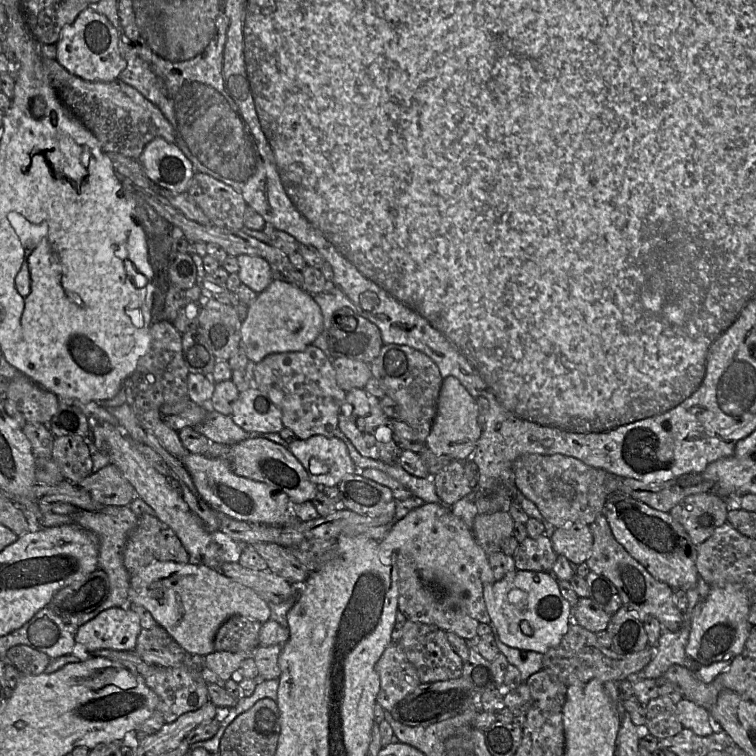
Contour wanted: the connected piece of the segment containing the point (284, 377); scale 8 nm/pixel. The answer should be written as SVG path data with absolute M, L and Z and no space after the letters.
M310 344L303 351L274 353L256 363L252 385L264 393L282 412L284 427L291 429L298 439L314 435L334 436L338 427L340 407L346 392L336 381L332 359Z

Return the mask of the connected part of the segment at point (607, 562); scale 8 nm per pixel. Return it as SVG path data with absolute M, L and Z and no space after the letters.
M600 514L589 525L593 535L593 546L587 564L591 571L608 578L617 588L623 606L635 612L643 621L649 615L655 616L663 630L678 631L684 621L684 614L675 604L675 590L668 584L657 580L649 571L634 559L616 540L604 514Z

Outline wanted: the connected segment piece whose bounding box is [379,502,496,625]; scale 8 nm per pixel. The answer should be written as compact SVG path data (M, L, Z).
M441 502L424 503L398 520L379 543L383 551L397 551L408 556L415 564L421 578L429 584L442 588L454 597L454 604L462 612L480 623L491 625L491 618L485 605L483 590L485 584L496 580L489 565L488 555L475 540L472 530L452 513L449 506Z

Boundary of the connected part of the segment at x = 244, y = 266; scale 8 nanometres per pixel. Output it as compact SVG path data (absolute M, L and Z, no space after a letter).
M242 254L236 258L239 266L237 274L241 283L257 294L264 291L273 280L269 263L259 256Z

